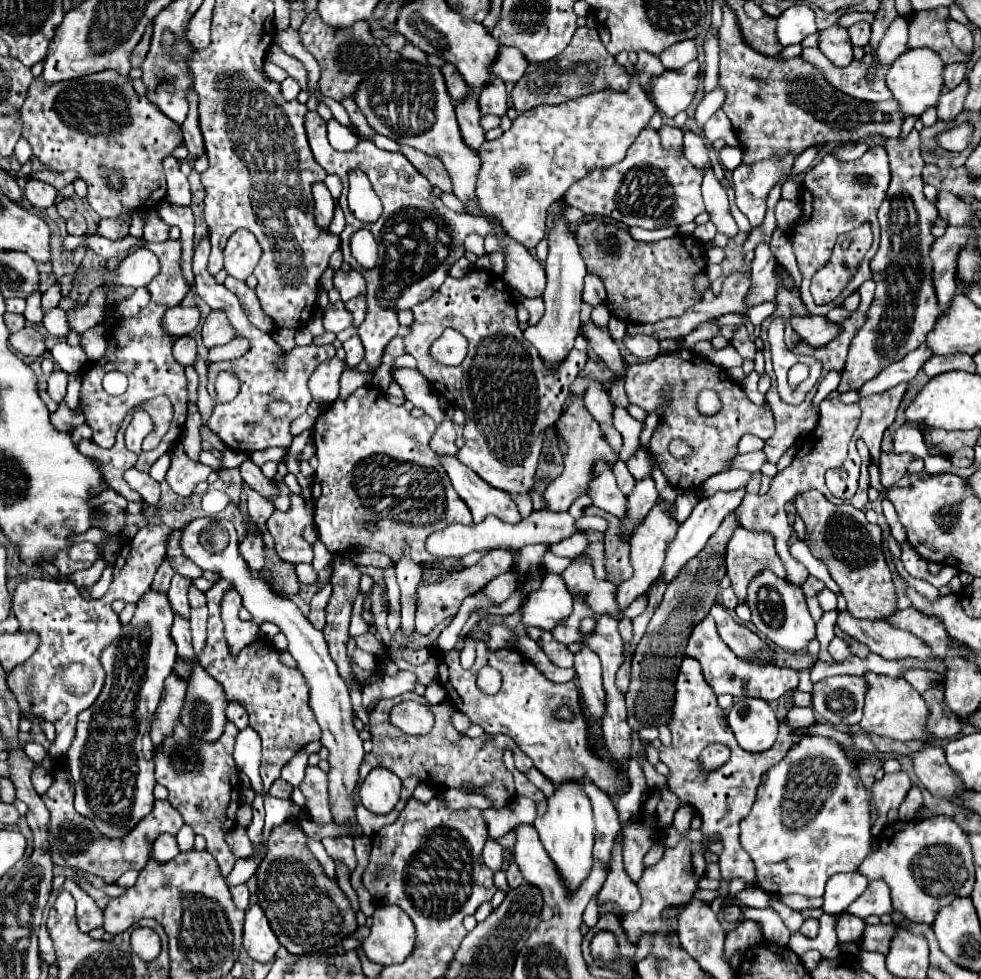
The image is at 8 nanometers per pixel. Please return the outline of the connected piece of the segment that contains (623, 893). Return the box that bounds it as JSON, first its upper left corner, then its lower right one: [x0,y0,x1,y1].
[598,832,640,912]

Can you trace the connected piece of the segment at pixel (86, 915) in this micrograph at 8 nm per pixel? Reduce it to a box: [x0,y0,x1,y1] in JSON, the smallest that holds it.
[62,878,104,932]

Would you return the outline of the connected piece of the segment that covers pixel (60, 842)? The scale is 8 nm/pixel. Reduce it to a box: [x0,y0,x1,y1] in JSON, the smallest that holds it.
[42,758,182,884]

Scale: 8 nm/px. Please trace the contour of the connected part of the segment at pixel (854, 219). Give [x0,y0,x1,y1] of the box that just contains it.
[788,146,890,316]

